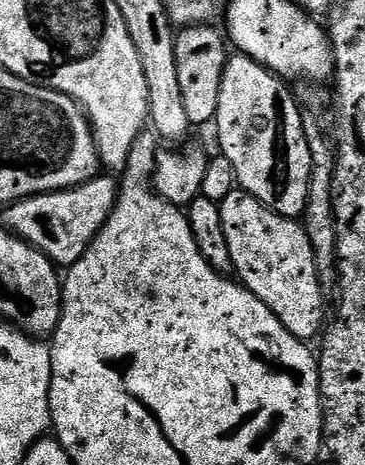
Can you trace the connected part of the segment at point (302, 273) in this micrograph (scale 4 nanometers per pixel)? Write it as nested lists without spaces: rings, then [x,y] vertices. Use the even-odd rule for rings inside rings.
[[[241,188],[234,189],[232,195],[228,195],[228,199],[220,203],[220,208],[224,223],[224,239],[228,239],[230,263],[233,272],[235,274],[238,272],[237,280],[247,289],[251,289],[277,315],[288,332],[299,337],[301,341],[313,342],[313,337],[317,338],[323,332],[328,316],[326,317],[326,301],[322,298],[324,290],[318,281],[312,243],[305,228],[297,220],[282,217],[266,205],[261,205],[251,193]]]

